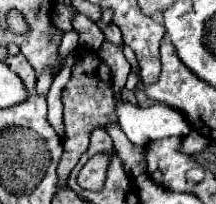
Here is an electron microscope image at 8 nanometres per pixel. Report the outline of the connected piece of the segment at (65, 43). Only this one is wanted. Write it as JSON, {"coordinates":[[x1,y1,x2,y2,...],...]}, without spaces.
{"coordinates":[[76,30,66,32,66,34,62,36,60,50,58,50,58,56,62,56,62,60,58,62,58,70,62,70,62,68,66,66,66,58,68,58,68,54,76,48,76,44,78,44,78,32,76,32]]}

